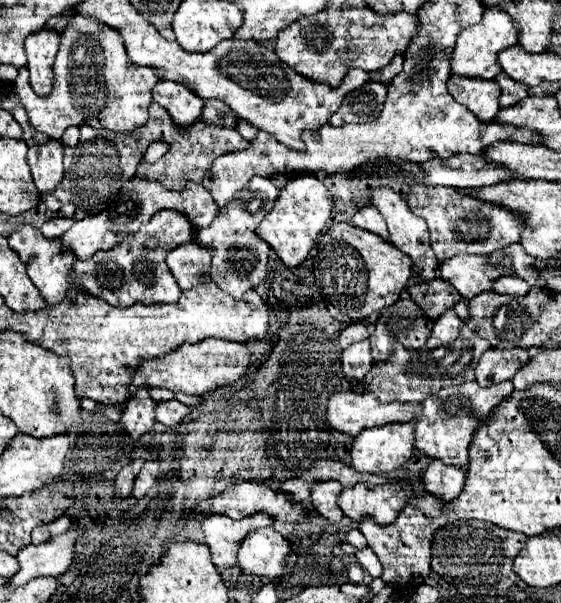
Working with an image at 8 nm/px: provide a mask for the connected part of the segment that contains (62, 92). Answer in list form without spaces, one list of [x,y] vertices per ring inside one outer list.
[[[71,16],[67,28],[61,32],[61,46],[53,64],[53,74],[53,90],[43,98],[31,88],[27,68],[19,68],[13,88],[15,96],[19,96],[19,102],[27,110],[31,126],[55,140],[59,140],[65,128],[73,124],[89,124],[115,132],[131,132],[143,126],[149,118],[147,108],[153,102],[151,88],[159,82],[155,68],[131,64],[119,32],[89,16]]]

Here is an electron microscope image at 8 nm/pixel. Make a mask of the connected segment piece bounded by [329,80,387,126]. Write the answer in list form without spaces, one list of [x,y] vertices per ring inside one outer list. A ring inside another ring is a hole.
[[[369,80],[369,84],[363,84],[361,88],[357,88],[355,92],[349,92],[345,96],[341,108],[335,114],[331,114],[329,124],[341,126],[347,122],[361,124],[361,122],[375,120],[383,110],[385,94],[387,94],[387,84]]]

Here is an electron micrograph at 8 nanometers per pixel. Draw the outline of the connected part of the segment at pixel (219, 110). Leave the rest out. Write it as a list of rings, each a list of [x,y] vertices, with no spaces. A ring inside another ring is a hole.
[[[207,100],[205,102],[205,110],[203,110],[203,122],[205,124],[221,124],[225,128],[233,128],[237,122],[237,116],[231,112],[231,108],[227,108],[227,104],[223,100]]]

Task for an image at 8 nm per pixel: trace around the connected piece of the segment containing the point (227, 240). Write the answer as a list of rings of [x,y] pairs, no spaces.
[[[261,178],[261,190],[247,190],[245,196],[241,194],[239,198],[233,198],[229,206],[225,206],[207,228],[197,230],[199,242],[207,246],[213,256],[211,280],[229,296],[239,298],[243,296],[243,292],[247,292],[247,288],[257,288],[265,278],[271,246],[255,234],[255,228],[261,224],[263,216],[273,208],[277,194],[279,188],[273,184],[273,180]]]

